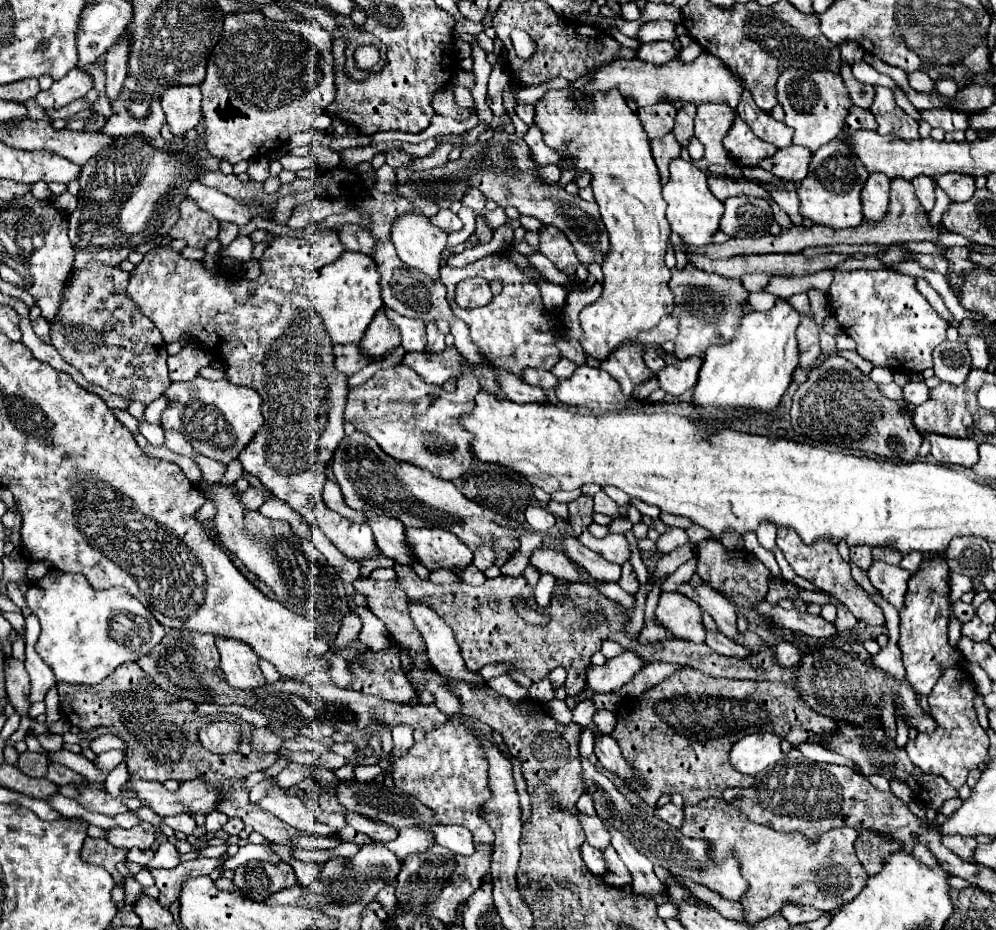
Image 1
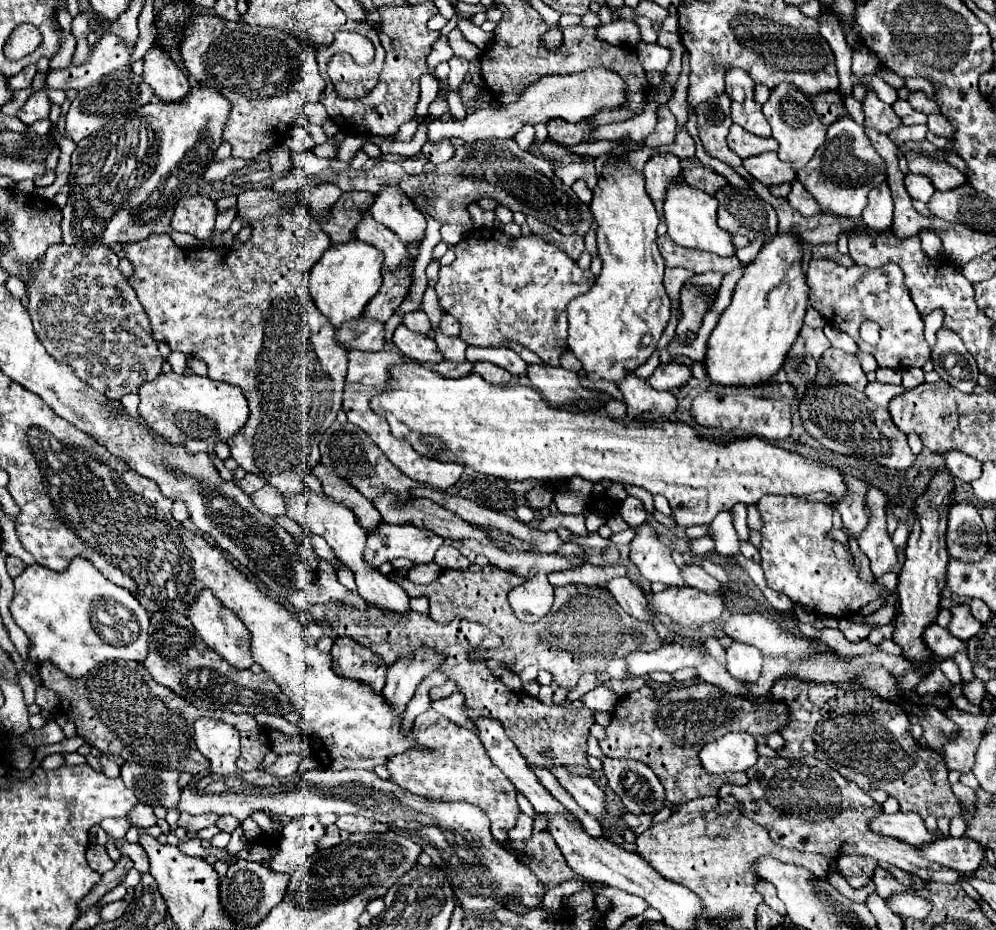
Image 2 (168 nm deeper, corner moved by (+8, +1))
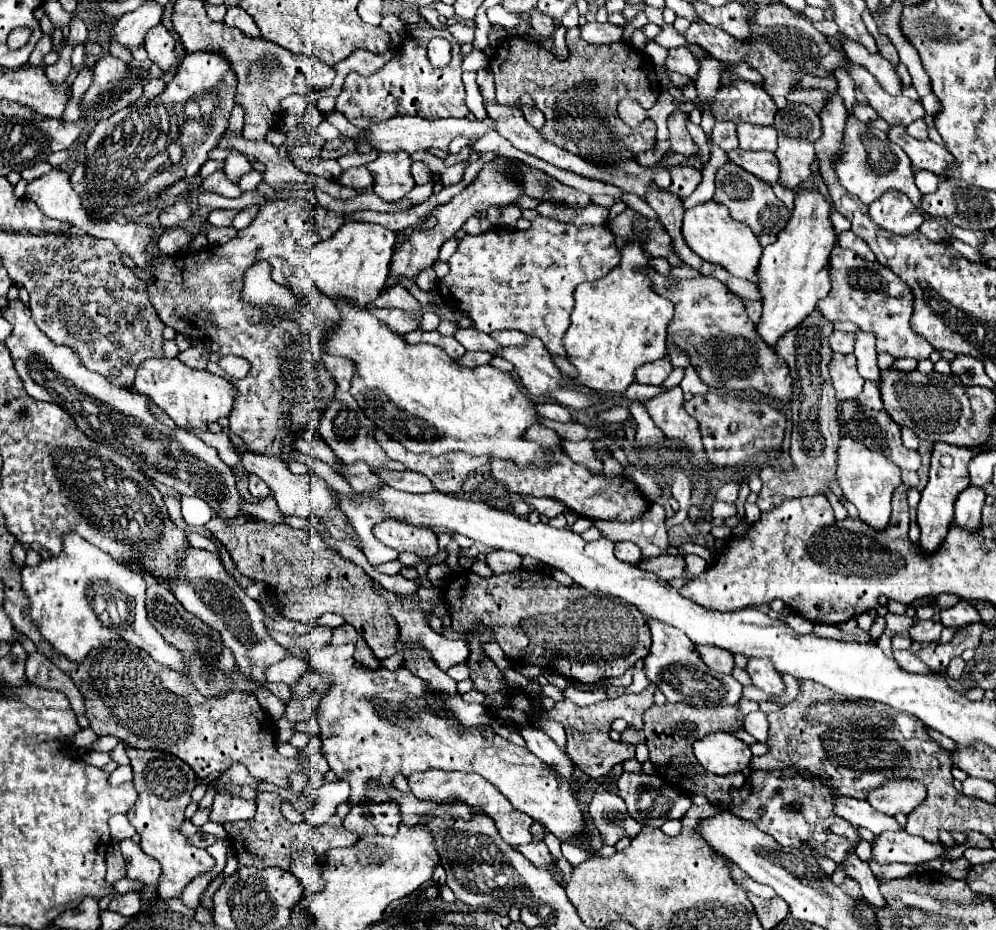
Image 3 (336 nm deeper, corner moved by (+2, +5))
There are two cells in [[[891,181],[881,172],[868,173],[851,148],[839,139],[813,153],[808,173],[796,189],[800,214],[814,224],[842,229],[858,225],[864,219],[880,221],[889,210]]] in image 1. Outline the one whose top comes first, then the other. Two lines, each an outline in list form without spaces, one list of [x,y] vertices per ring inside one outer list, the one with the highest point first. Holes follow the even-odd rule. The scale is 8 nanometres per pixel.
[[[839,139],[821,146],[813,153],[808,173],[796,189],[800,202],[800,214],[814,224],[842,229],[858,225],[864,220],[860,193],[869,173],[863,167],[851,148]]]
[[[869,173],[860,193],[864,219],[880,221],[888,213],[890,185],[891,181],[884,173]]]

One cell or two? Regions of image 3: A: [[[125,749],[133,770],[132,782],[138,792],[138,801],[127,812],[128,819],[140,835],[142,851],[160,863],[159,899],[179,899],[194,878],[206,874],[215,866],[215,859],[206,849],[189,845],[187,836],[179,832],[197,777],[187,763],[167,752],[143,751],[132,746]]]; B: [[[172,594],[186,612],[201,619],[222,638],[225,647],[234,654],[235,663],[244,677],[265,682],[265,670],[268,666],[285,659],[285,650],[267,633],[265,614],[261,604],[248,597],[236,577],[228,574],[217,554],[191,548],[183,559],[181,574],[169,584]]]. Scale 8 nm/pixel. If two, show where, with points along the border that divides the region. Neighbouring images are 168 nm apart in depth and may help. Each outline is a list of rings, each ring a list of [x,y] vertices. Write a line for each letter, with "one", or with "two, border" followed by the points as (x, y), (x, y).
A: one
B: one

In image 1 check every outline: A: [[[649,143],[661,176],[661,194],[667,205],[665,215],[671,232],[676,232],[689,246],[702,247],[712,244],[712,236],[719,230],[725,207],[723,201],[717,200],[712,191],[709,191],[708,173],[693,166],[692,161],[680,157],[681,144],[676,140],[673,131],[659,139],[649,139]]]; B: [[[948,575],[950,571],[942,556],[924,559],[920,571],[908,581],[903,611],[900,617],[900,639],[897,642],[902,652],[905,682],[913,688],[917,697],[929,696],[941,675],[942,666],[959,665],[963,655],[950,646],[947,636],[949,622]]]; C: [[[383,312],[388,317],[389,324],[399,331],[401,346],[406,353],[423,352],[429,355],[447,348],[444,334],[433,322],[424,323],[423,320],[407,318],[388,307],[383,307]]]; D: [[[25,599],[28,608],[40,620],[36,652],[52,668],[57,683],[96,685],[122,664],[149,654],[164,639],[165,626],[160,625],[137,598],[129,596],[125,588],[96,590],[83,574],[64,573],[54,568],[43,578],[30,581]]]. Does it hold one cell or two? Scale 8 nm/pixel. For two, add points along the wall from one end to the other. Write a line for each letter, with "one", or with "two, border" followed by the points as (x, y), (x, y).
A: two, border (679, 157), (675, 157), (669, 163), (668, 178), (663, 185)
B: one
C: two, border (426, 323), (426, 341), (423, 351)
D: one

